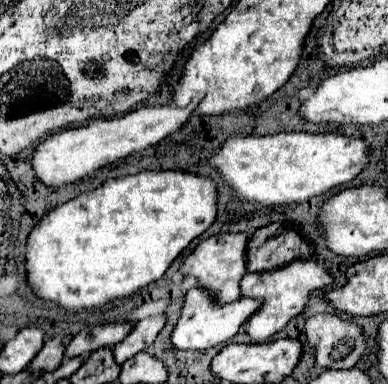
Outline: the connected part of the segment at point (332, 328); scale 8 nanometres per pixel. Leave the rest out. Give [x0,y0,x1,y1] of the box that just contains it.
[306,314,364,368]

